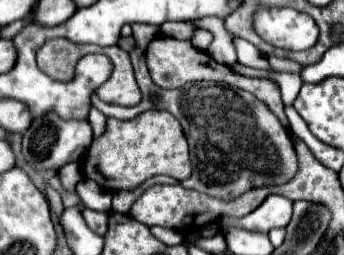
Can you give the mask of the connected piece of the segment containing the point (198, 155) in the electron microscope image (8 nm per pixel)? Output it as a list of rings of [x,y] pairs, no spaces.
[[[133,24],[131,28],[137,40],[137,48],[131,54],[131,62],[135,64],[137,84],[143,94],[141,102],[133,108],[111,106],[99,100],[95,94],[91,96],[91,102],[107,118],[117,120],[135,118],[145,110],[169,110],[181,122],[191,150],[193,174],[189,180],[181,182],[183,188],[197,190],[201,194],[227,202],[245,194],[251,188],[289,182],[297,174],[299,162],[293,148],[293,140],[281,126],[277,116],[273,116],[273,112],[269,112],[269,108],[263,102],[255,100],[255,96],[245,90],[237,90],[217,82],[191,82],[179,90],[163,90],[155,86],[145,66],[145,48],[159,34],[159,26]]]

